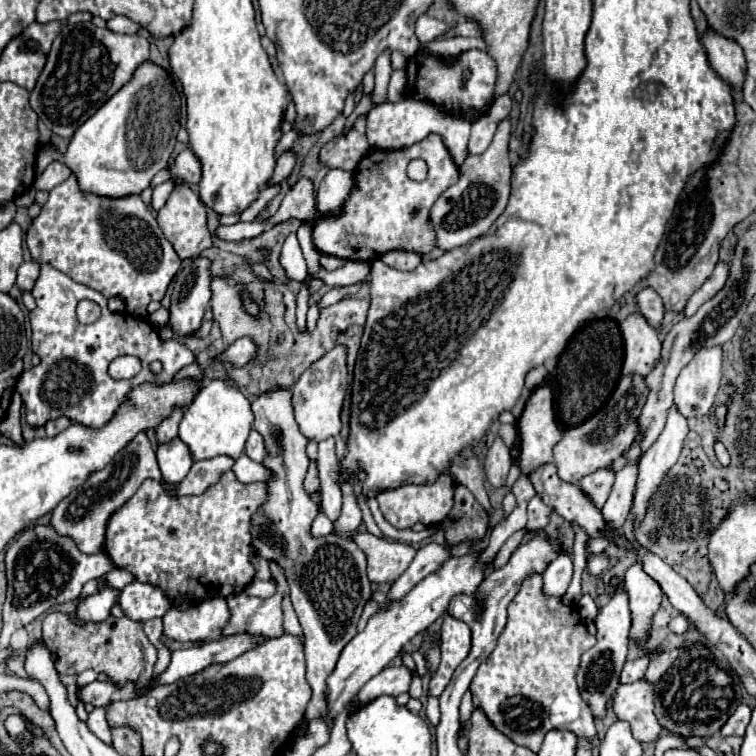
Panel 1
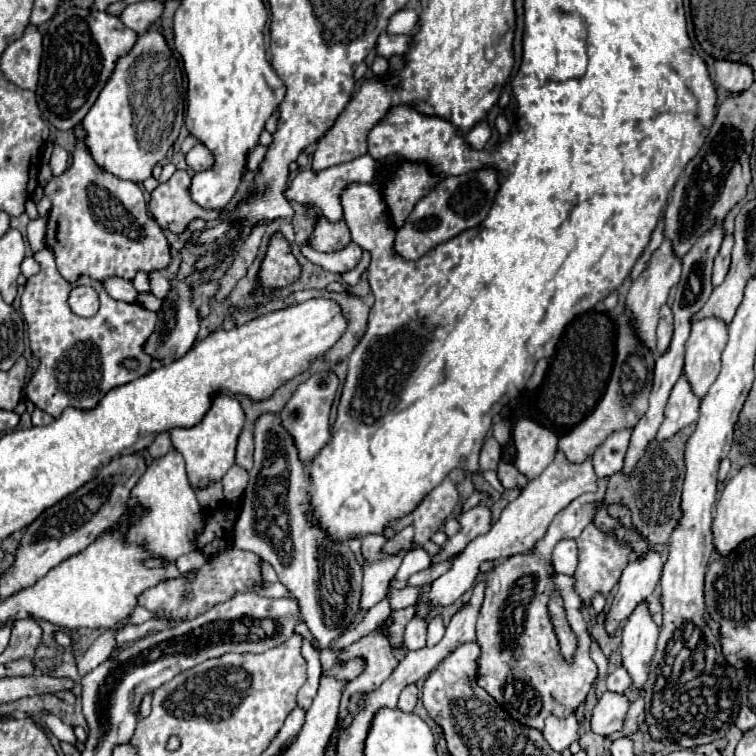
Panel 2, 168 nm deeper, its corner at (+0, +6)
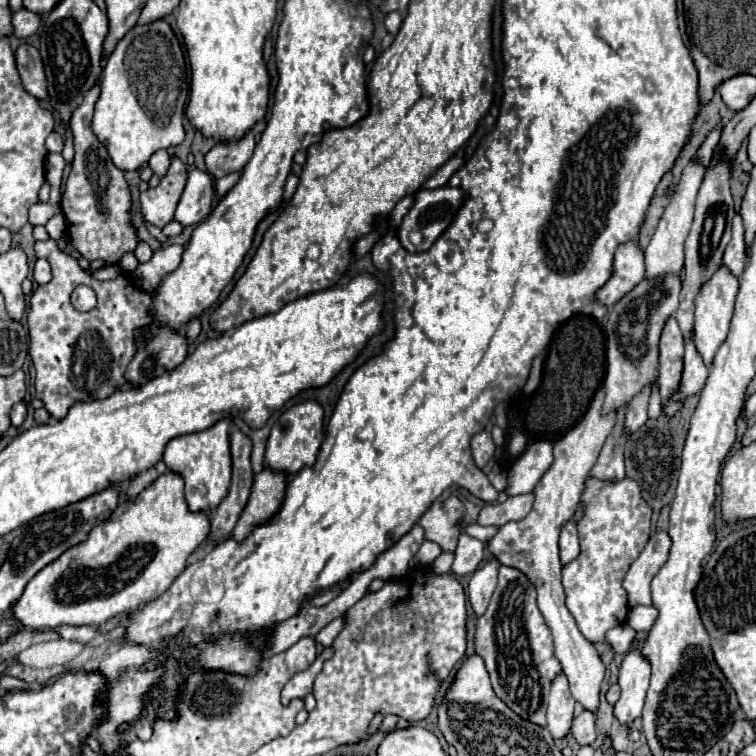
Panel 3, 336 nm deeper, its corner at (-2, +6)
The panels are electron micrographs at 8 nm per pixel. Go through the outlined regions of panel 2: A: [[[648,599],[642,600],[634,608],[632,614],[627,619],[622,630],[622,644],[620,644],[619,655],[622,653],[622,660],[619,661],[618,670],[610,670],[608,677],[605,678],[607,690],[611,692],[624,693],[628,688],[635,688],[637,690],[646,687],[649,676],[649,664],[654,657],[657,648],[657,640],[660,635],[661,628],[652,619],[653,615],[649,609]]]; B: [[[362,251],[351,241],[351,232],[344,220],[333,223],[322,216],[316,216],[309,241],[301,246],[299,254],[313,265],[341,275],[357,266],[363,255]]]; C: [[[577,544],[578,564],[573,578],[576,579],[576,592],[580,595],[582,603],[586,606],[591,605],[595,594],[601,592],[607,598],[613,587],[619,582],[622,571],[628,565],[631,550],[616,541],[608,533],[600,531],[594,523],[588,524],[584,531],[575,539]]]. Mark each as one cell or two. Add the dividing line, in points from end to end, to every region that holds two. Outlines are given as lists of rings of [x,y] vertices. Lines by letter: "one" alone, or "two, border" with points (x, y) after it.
A: two, border (619, 664), (628, 673), (631, 679), (631, 686)
B: two, border (350, 240), (342, 249), (333, 252), (317, 251), (308, 243)
C: one

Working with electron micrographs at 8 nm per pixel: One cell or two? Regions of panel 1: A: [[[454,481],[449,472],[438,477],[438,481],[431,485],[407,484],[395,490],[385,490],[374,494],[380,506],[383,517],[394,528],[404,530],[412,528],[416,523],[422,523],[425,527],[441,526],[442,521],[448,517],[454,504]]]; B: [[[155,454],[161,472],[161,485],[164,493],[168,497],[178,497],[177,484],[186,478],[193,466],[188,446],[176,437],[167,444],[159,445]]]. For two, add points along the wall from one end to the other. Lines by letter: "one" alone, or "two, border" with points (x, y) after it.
A: one
B: one

